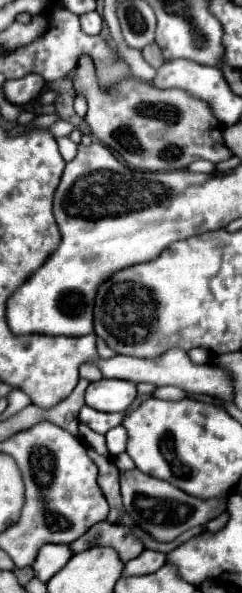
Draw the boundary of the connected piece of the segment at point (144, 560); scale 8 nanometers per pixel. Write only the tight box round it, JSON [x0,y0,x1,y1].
[124,549,166,575]

